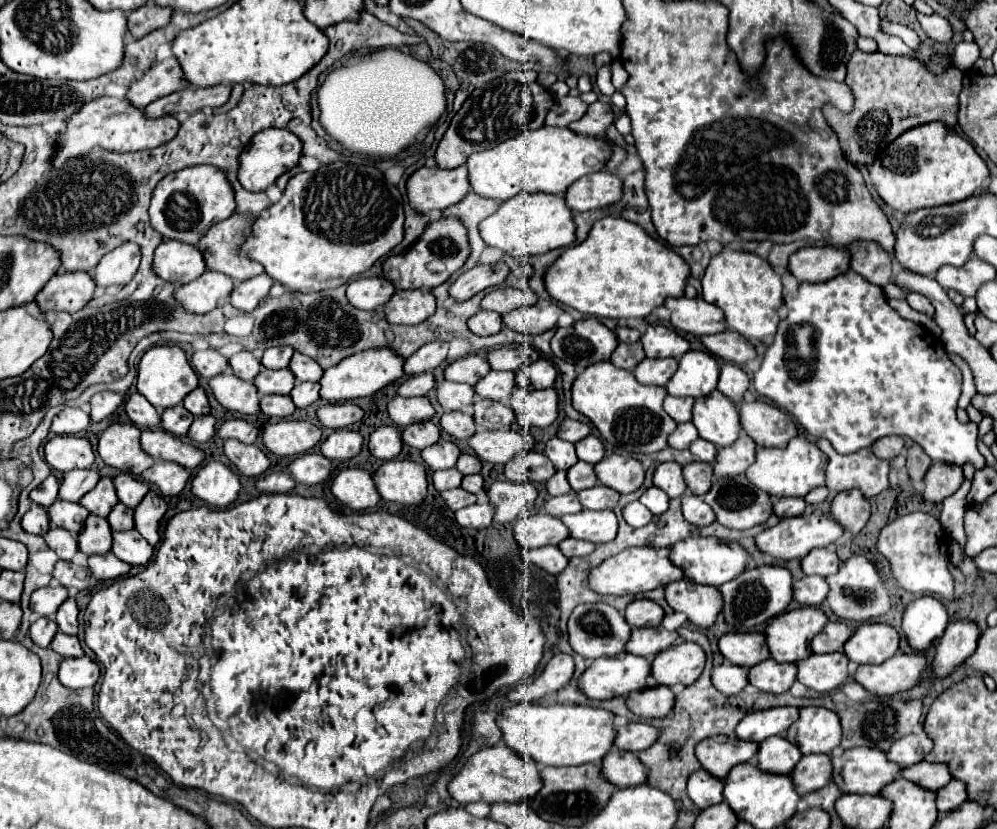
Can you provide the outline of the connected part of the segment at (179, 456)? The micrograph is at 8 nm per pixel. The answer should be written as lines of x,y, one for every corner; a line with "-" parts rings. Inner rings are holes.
144,430
140,444
150,456
178,462
188,470
194,470
204,462
204,452
200,448
176,438
166,430

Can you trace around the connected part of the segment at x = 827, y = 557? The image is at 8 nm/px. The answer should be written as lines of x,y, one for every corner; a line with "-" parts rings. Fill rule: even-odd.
818,548
812,550
804,560
802,560
802,570
804,574
820,574
820,576
832,576
838,572
840,560
836,556
836,552
826,550
826,548

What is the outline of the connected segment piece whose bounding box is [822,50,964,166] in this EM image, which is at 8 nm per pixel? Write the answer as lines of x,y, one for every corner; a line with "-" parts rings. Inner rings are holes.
856,50
848,62
846,84
854,94
852,112
840,112
832,104
824,104
822,112
828,124
838,134
844,156
852,164
868,166
876,154
892,142
900,132
926,124
926,122
944,122
946,126
956,126
958,112
958,94
962,88
964,72
950,68
940,76
932,76
922,62
902,56
884,56
882,52
860,52

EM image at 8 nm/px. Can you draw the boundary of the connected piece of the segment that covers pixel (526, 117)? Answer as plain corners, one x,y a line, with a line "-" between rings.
506,72
502,78
488,82
484,88
476,88
468,96
436,148
436,164
440,168
458,168
474,152
490,150
492,146
520,134
522,130
536,130
544,126
544,118
552,104
554,94
538,84
536,72

